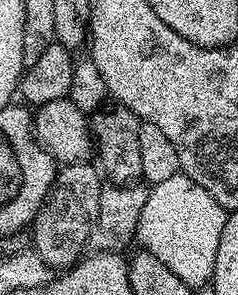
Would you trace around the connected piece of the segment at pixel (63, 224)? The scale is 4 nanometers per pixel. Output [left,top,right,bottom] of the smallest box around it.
[31,163,103,270]

